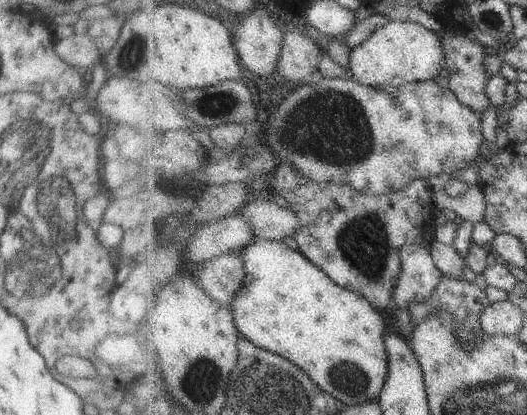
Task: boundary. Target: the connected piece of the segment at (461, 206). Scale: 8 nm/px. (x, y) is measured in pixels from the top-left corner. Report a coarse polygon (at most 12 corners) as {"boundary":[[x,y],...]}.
{"boundary":[[480,185],[461,198],[437,191],[439,212],[449,209],[474,224],[485,221],[487,197]]}

